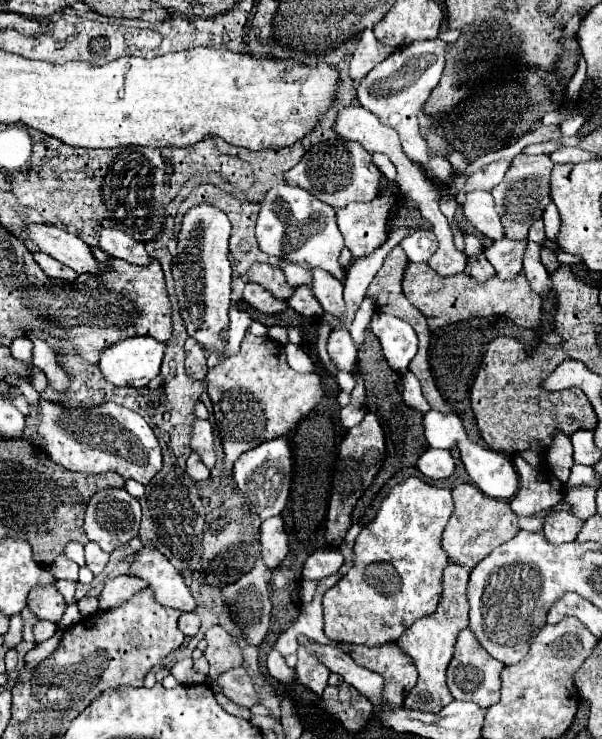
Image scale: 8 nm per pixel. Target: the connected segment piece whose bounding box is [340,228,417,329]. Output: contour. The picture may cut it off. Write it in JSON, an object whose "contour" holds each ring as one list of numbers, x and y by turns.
{"contour":[[399,228,394,229,389,233,388,239,378,251,374,251,372,255,368,257,362,257,362,259,356,259,354,265,346,271,346,283,344,283,344,301,346,301,346,317,348,321,344,321,346,325,340,325,342,329,350,329,350,323,354,319,354,313,356,309,360,307,364,295,366,295,366,289,370,285,370,281,374,279,374,275,380,271,384,259,388,255,388,251,392,247,396,247,400,241,406,236,413,233,417,229,413,228]]}

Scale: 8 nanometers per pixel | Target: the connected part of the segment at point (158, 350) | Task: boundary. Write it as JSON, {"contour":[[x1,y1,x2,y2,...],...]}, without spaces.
{"contour":[[132,337,102,351,98,365,114,385,144,387,160,373,164,351,166,345,156,339]]}

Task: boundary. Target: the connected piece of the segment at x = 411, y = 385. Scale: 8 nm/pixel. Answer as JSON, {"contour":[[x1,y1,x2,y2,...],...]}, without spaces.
{"contour":[[410,371,404,375,404,401,410,407,414,407,414,409,418,409,422,413,426,413,431,409,430,405,426,403,422,391,420,391,420,381]]}

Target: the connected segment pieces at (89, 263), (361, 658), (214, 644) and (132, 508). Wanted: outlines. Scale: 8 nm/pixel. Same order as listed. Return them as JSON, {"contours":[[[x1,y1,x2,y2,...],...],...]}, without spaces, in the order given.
{"contours":[[[30,225,28,233,42,253,58,259,76,273,90,273,90,275,102,273,90,247,80,237,74,237,54,225]],[[386,643,382,647,366,647,366,645,352,645,350,657,356,659,358,665,380,673,384,677,384,699,386,703,390,703,392,707,402,707,406,695,410,693,410,689,414,687,416,679,418,679,418,671,414,667,414,661,410,659,410,655,406,655,396,643]],[[212,627,206,631,208,647,204,651,204,657,210,663,210,677,218,677,222,671,240,667,244,663,242,651,238,647,238,641,222,627]],[[104,489,98,491,86,509,86,519,84,519,84,531,90,541,98,543,102,551,112,553,118,547,124,547,130,539,138,535,140,527,140,503,134,499,126,489]]]}

